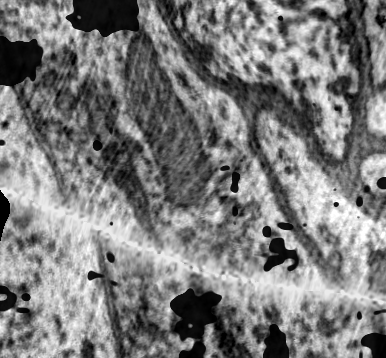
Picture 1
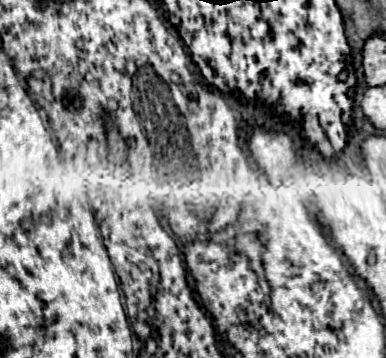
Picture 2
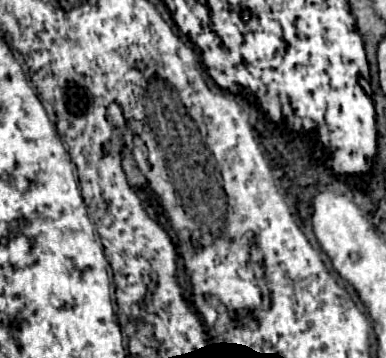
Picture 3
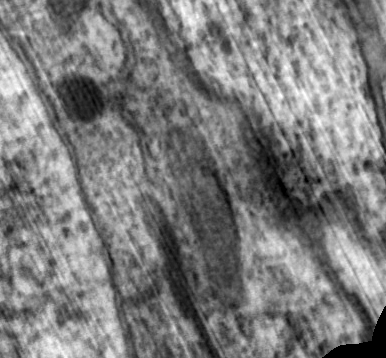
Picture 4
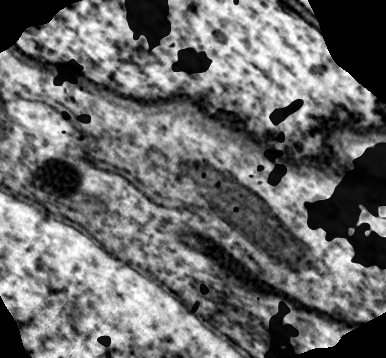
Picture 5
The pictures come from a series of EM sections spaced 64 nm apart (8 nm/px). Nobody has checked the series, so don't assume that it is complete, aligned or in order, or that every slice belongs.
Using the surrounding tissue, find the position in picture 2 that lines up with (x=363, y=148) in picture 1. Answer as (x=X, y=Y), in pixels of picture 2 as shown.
(x=359, y=124)

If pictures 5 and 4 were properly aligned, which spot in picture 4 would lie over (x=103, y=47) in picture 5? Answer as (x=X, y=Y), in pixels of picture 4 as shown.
(x=197, y=19)

